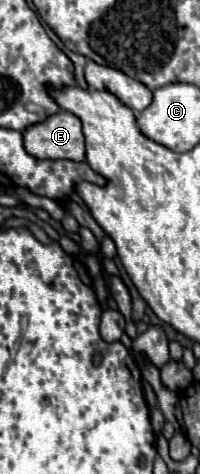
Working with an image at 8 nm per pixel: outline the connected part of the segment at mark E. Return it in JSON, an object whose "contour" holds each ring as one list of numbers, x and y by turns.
{"contour":[[57,112,45,122,23,132,25,150,35,158,61,158,85,162,85,138,79,118,71,112]]}

